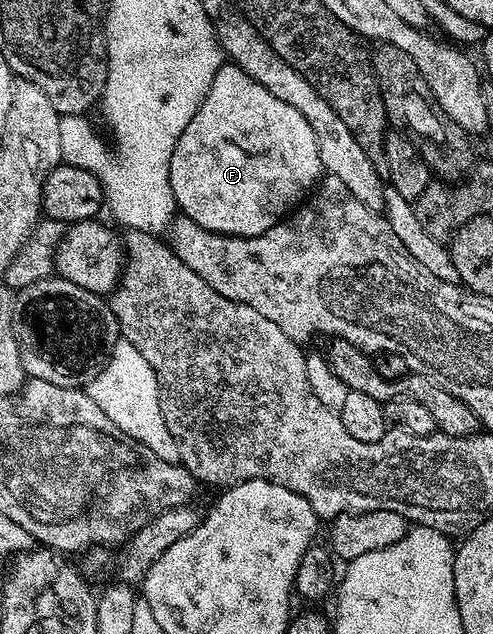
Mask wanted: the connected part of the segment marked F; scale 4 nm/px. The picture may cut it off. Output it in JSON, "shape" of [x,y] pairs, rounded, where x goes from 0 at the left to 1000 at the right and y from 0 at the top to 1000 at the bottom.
{"shape":[[[452,99],[438,112],[414,162],[389,181],[389,194],[373,200],[349,238],[345,259],[355,325],[406,358],[465,374],[535,371],[566,345],[615,322],[655,278],[641,213],[625,200],[625,188],[600,169],[584,169],[576,156],[560,156],[552,144],[527,137],[519,125],[473,99]]]}

